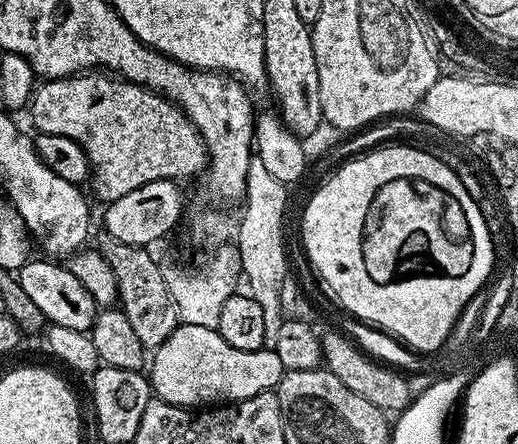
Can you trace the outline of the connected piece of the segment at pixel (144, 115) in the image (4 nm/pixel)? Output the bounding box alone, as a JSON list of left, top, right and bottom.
[30,71,210,203]

